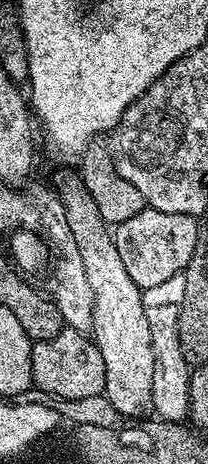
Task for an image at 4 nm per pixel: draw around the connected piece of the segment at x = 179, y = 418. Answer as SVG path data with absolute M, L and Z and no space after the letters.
M184 274L170 276L170 280L154 288L146 288L143 292L142 309L146 311L146 321L150 324L150 344L154 344L152 410L157 419L183 423L188 418L192 383L188 357L182 352L182 344L178 344L178 316L182 312L182 292L186 292Z

